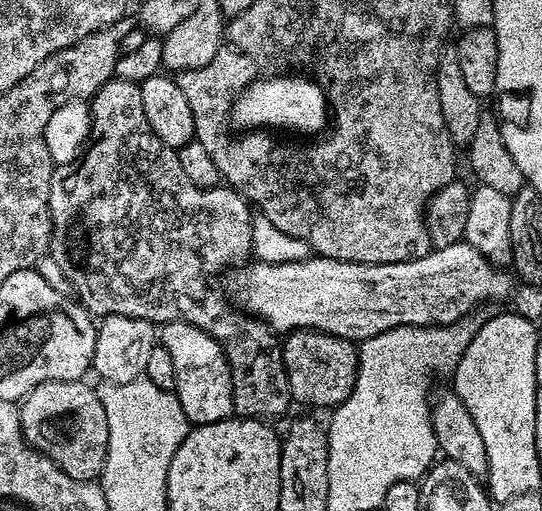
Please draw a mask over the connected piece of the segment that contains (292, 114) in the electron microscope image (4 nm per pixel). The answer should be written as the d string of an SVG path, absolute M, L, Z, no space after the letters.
M303 74L273 75L275 76L251 83L234 102L233 118L241 128L281 129L284 124L289 124L289 132L293 132L296 126L303 126L303 134L313 134L322 125L326 125L329 116L327 102L313 100L313 88L317 84L314 79Z

